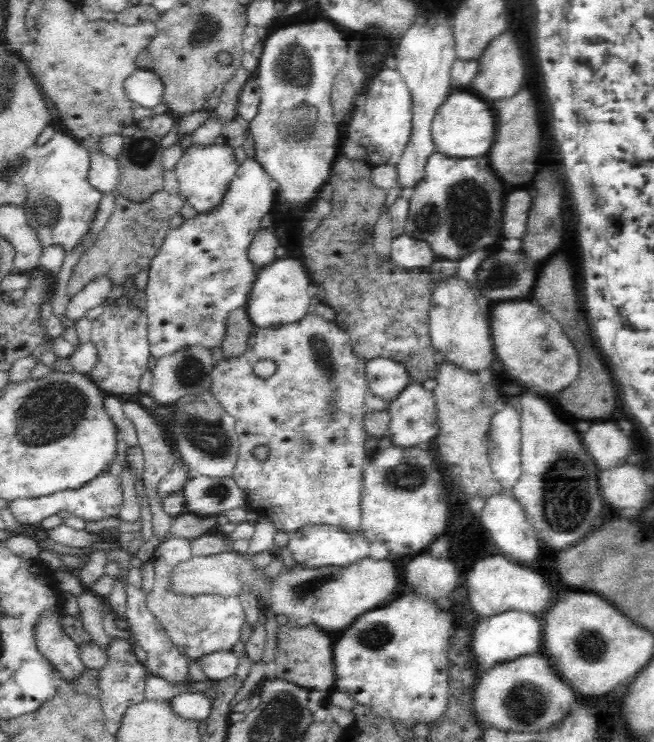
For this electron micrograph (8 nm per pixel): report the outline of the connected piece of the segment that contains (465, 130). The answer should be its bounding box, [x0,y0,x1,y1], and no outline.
[431,92,495,158]

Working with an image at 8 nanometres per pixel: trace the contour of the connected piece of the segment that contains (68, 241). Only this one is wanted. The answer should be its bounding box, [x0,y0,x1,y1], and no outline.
[19,130,102,252]

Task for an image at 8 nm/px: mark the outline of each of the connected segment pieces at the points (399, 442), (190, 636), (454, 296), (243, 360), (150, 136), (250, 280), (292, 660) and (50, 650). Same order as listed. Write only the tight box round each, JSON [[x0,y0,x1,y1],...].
[[387,381,439,448],[146,534,245,660],[426,258,495,374],[208,308,372,534],[116,128,166,203],[144,156,277,360],[271,624,336,696],[35,613,87,681]]

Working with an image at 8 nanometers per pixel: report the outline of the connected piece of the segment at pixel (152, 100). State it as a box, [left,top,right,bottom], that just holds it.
[124,69,165,109]

